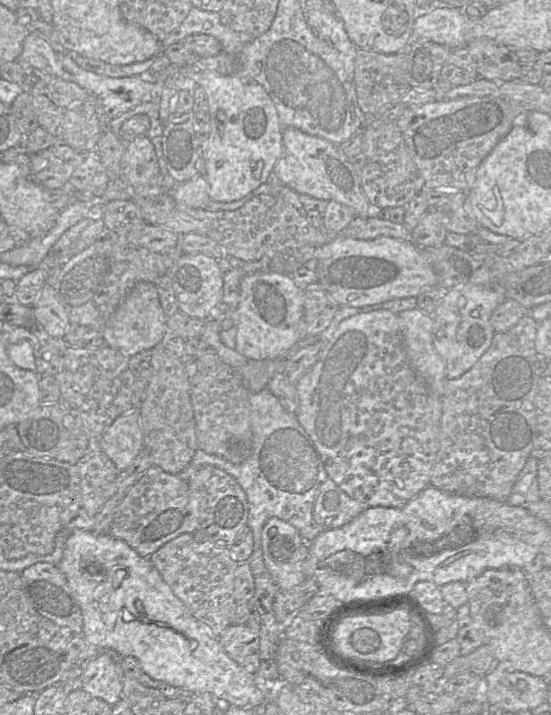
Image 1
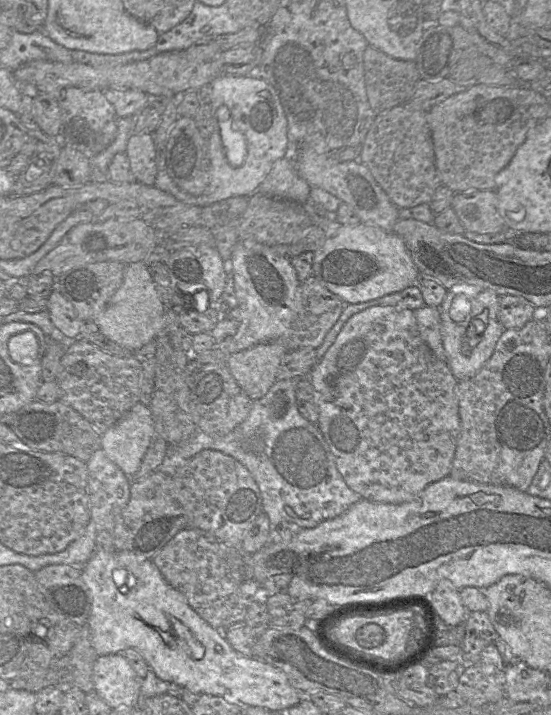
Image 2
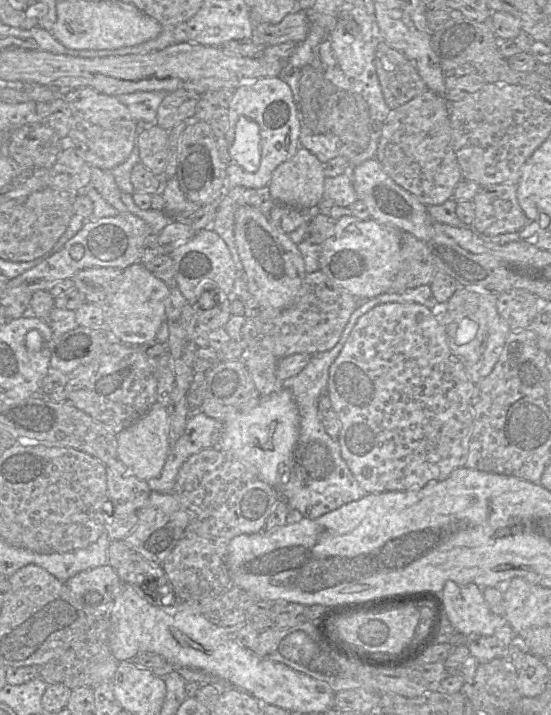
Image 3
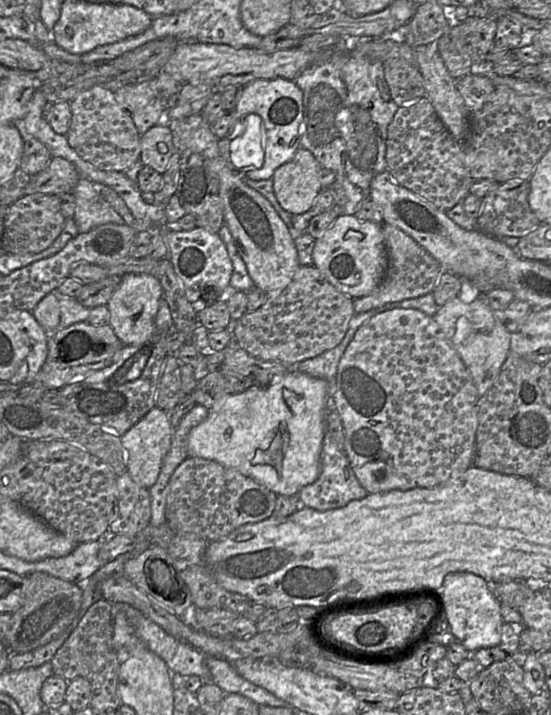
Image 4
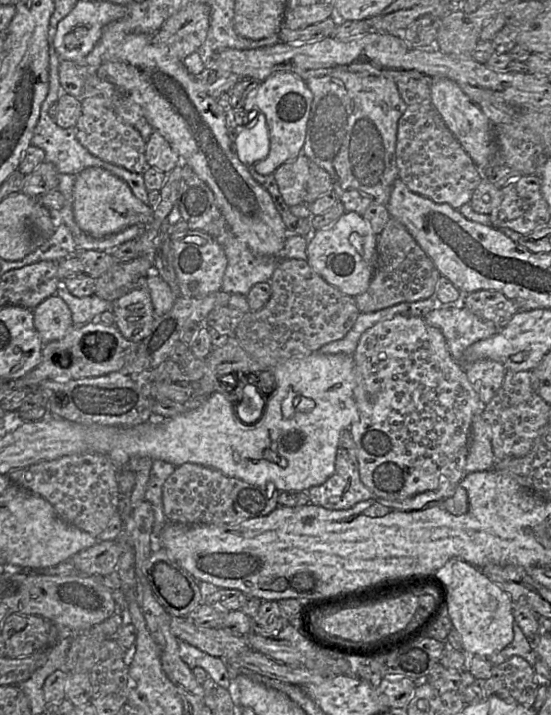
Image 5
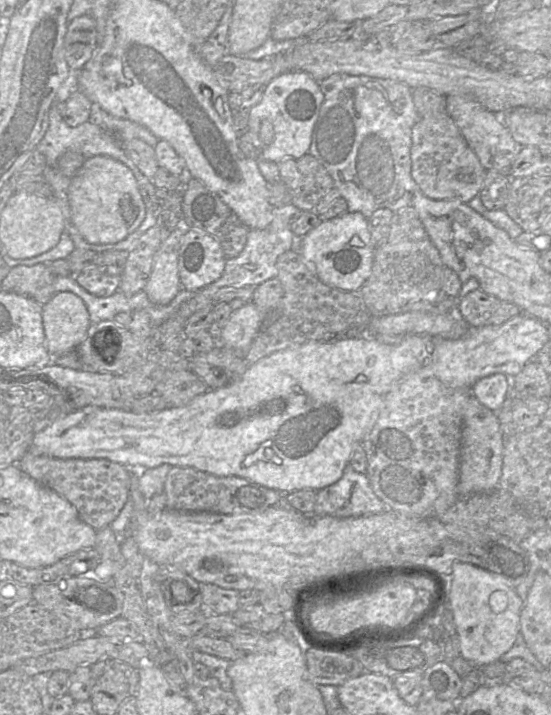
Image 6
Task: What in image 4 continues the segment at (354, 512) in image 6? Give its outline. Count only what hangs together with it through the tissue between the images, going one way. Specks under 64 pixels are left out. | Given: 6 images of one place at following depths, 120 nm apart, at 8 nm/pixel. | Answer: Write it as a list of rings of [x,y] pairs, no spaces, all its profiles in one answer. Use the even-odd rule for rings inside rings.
[[[326,430],[321,452],[321,472],[315,482],[299,491],[297,497],[301,506],[318,511],[333,510],[347,505],[352,500],[361,500],[368,494],[359,483],[345,452],[337,448],[331,434]]]

